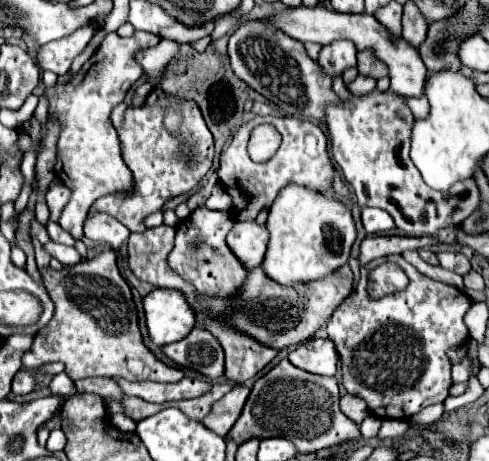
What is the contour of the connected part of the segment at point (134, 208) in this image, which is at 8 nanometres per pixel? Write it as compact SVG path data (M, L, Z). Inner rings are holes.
M153 88L153 92L145 100L145 106L127 108L117 132L121 142L121 154L125 164L133 172L135 186L131 188L131 194L109 194L99 198L91 206L93 212L111 214L131 232L143 232L143 220L149 214L161 210L169 198L193 190L213 166L213 134L209 132L199 106L193 100L187 100L187 106L183 106L183 138L171 138L171 134L163 130L165 108L167 96L159 88Z

